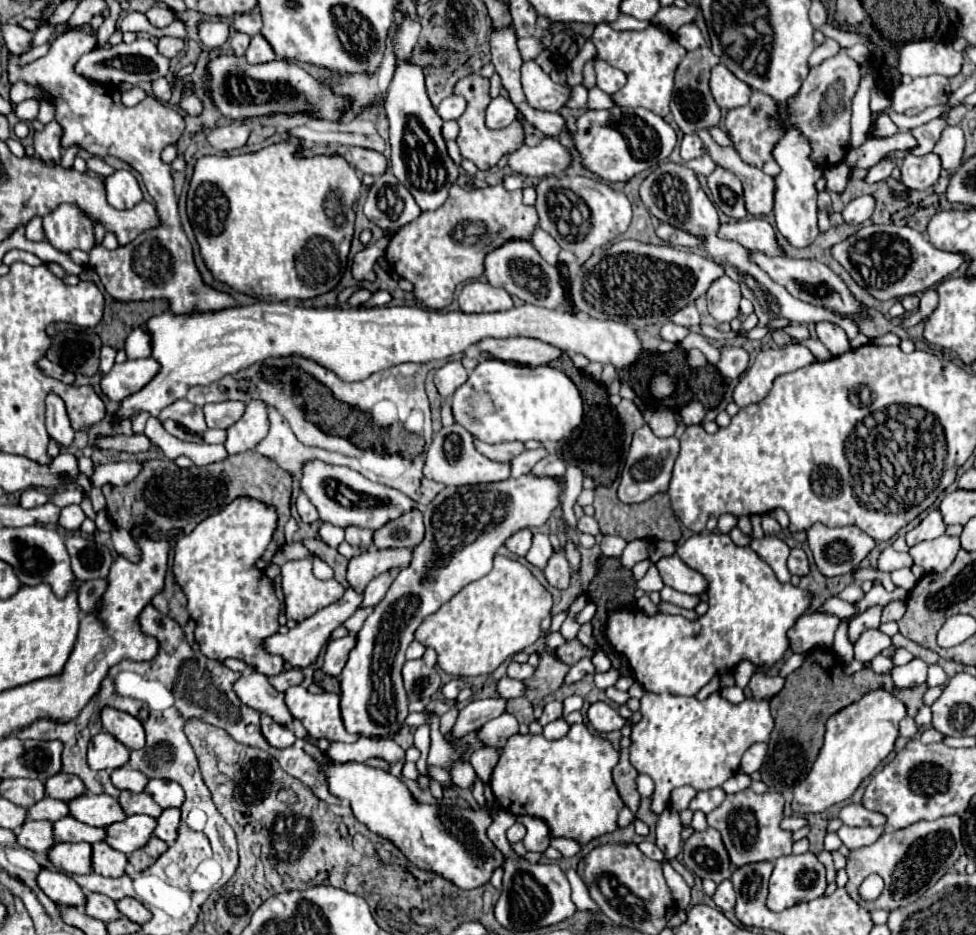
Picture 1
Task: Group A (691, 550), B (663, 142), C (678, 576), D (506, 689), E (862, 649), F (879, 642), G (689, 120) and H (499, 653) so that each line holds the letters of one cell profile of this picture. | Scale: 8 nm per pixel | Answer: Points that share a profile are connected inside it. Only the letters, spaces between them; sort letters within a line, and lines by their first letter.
A
B
C
D
E F
G
H

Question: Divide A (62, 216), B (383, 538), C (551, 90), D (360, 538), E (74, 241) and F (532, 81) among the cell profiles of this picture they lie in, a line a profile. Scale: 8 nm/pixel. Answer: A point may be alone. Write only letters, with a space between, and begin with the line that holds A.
A E
B
C F
D

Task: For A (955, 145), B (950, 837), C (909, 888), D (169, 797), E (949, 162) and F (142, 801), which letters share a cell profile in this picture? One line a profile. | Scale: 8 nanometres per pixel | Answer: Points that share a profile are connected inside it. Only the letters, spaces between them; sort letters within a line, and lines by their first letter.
A E
B C
D
F

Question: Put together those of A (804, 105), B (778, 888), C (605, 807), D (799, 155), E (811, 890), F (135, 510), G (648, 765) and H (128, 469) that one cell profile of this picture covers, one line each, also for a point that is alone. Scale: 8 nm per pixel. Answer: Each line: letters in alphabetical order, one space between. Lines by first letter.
A
B E
C
D
F
G
H

